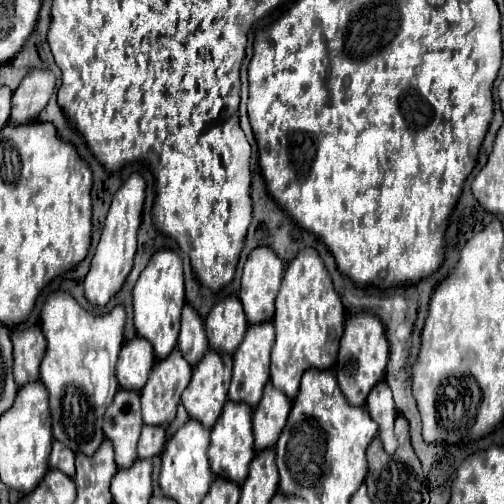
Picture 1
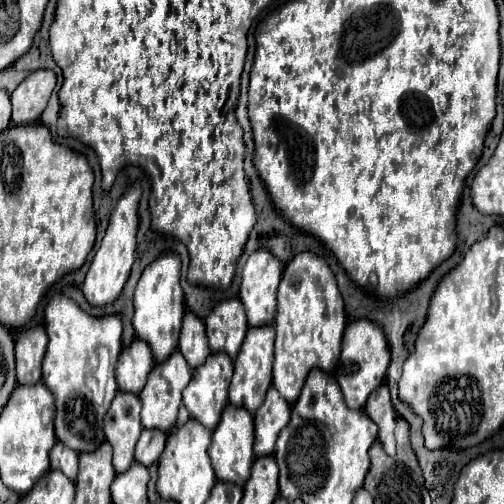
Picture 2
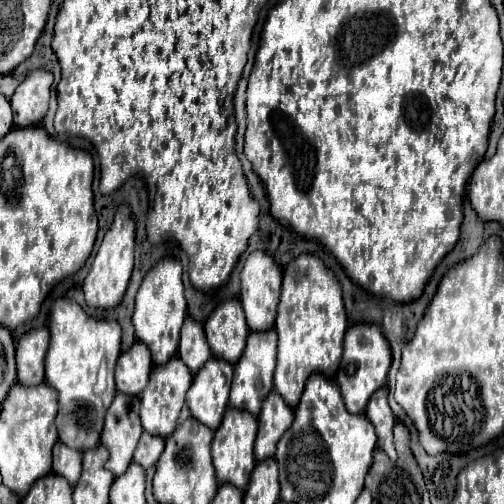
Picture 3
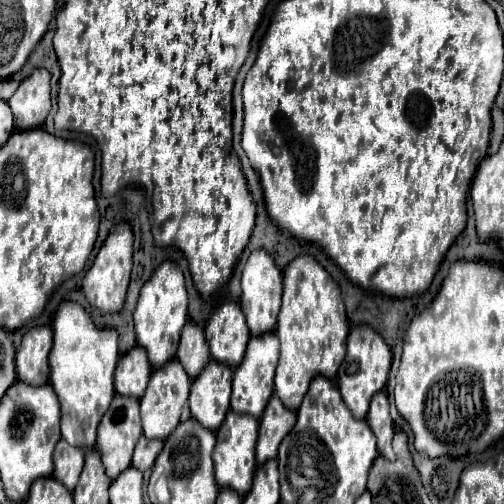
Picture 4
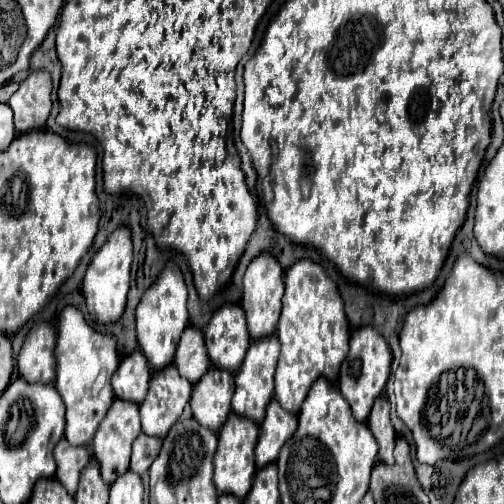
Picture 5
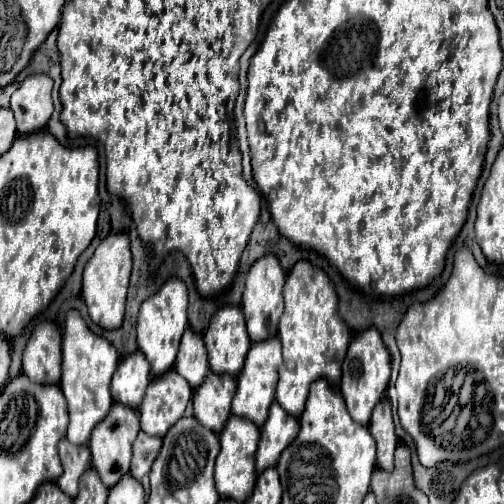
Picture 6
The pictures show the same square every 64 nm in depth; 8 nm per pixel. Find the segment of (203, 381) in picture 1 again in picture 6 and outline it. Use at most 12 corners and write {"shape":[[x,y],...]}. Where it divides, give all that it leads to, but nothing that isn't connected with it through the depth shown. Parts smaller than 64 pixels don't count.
{"shape":[[210,372],[194,388],[194,416],[220,434],[236,392],[232,376]]}

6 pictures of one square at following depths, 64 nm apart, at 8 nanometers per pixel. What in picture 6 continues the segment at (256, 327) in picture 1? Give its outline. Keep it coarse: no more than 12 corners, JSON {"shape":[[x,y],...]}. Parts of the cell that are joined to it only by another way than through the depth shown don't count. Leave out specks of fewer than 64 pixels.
{"shape":[[276,336],[252,344],[236,378],[232,414],[258,428],[274,400]]}

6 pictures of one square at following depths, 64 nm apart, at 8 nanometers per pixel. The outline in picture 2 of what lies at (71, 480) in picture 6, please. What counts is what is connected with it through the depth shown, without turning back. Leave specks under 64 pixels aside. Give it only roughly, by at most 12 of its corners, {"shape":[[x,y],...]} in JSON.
{"shape":[[56,442],[50,450],[52,470],[76,480],[78,452]]}

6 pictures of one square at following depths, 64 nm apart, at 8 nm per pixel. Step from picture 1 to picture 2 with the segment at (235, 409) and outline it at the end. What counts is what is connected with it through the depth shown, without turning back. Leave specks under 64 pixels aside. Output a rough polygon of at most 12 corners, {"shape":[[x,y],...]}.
{"shape":[[228,404],[208,448],[216,478],[244,486],[252,414]]}

